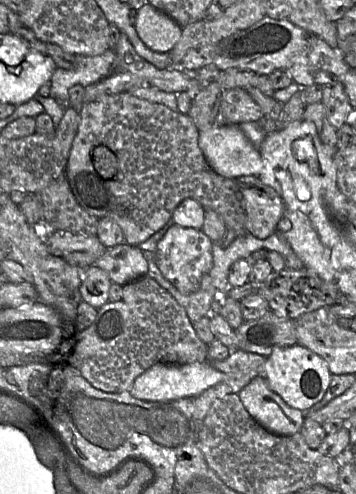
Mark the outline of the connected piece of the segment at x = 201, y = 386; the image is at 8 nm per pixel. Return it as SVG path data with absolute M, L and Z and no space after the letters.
M209 361L185 365L157 363L138 376L130 394L140 400L162 402L196 396L223 380L223 373L215 369Z

